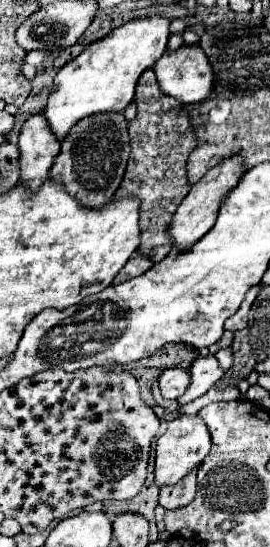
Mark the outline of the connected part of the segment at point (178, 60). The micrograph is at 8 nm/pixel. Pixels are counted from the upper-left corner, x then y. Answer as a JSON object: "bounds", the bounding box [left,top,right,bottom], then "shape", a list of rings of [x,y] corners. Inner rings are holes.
{"bounds":[153,46,215,104],"shape":[[[181,46],[175,52],[165,52],[153,66],[155,74],[157,74],[157,82],[159,88],[177,98],[183,104],[193,104],[193,102],[203,102],[211,96],[211,92],[215,90],[215,74],[211,68],[211,62],[207,60],[205,52],[199,46]]]}

